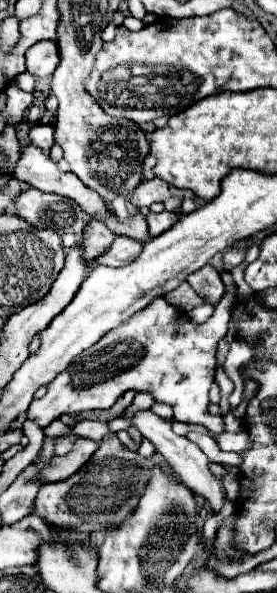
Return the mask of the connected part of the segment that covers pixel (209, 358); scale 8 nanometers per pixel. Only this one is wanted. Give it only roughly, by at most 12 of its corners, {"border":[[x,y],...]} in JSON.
{"border":[[235,281],[203,325],[163,297],[61,371],[29,419],[109,409],[127,389],[207,413]]}

